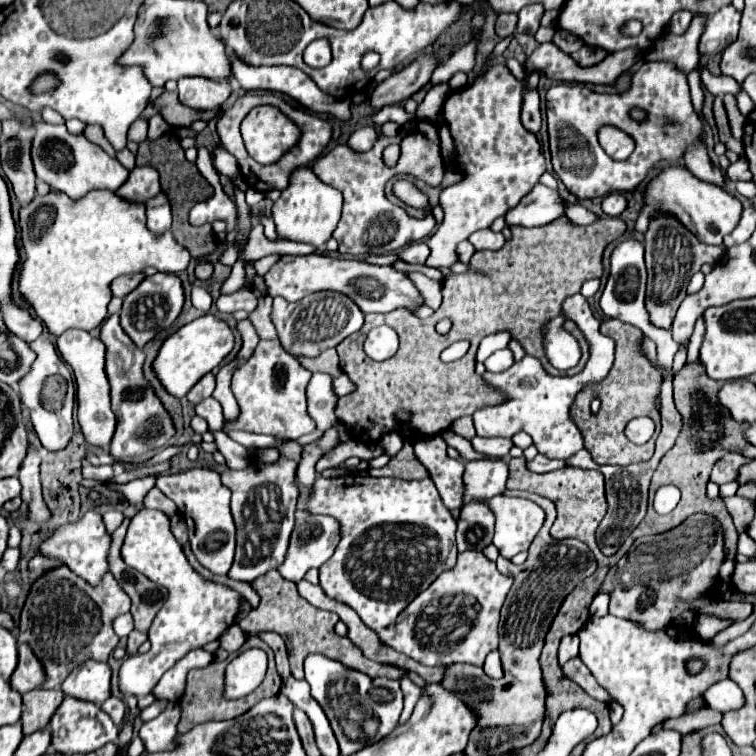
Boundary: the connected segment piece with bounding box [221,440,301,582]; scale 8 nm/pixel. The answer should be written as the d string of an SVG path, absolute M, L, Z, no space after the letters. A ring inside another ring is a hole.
M287 440L277 448L281 450L281 458L275 464L261 466L257 472L253 468L221 472L221 482L231 490L231 512L233 512L233 520L235 520L235 528L237 528L235 560L233 560L231 570L227 572L227 576L233 580L253 582L257 576L265 574L267 570L277 568L281 564L281 560L285 558L285 548L289 544L289 536L293 530L293 512L295 512L295 504L297 504L297 486L293 482L295 482L295 468L301 460L301 444ZM265 488L273 488L277 492L277 502L271 502L269 494L265 494L265 496L261 494L261 490L265 490Z

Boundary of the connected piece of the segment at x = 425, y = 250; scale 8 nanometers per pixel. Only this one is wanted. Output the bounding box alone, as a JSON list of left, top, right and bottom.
[397,242,429,264]

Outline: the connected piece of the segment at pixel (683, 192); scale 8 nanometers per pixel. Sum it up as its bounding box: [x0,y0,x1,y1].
[635,164,741,244]

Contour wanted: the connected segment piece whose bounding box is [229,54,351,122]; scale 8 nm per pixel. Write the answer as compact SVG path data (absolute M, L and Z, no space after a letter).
M235 54L231 56L231 64L233 64L233 78L241 84L243 90L269 90L269 92L281 92L291 96L293 100L297 100L301 106L305 106L307 110L315 112L315 114L331 114L341 122L349 122L351 120L351 100L337 100L325 92L321 92L315 82L301 72L299 68L289 68L289 66L247 66L243 64Z

